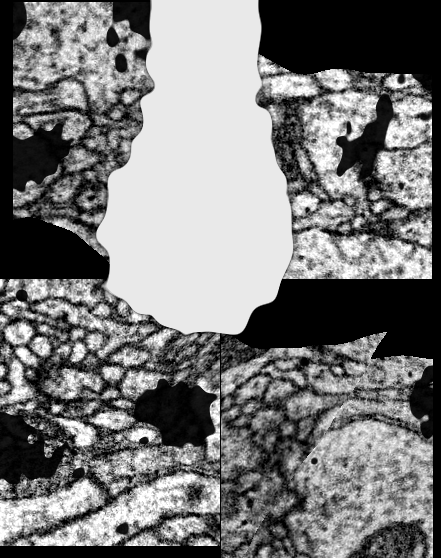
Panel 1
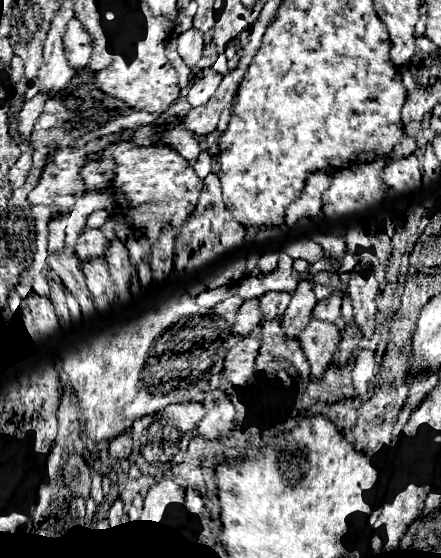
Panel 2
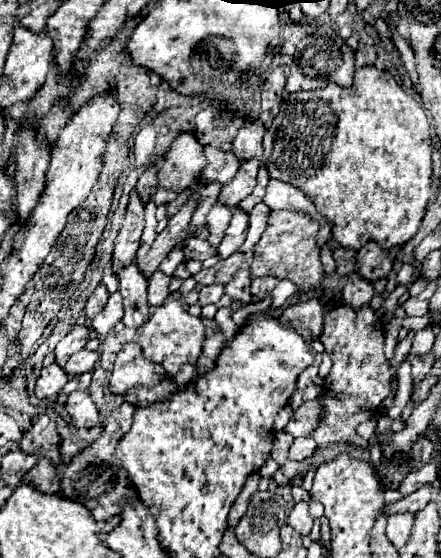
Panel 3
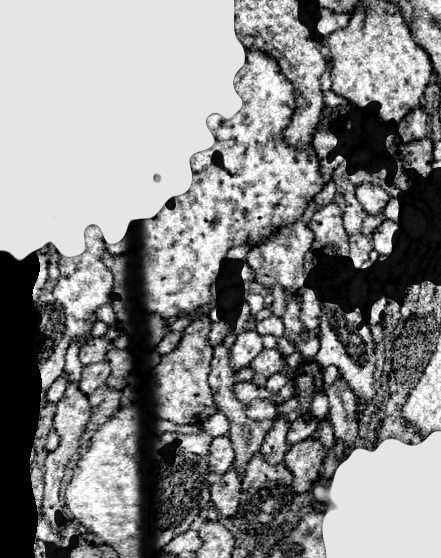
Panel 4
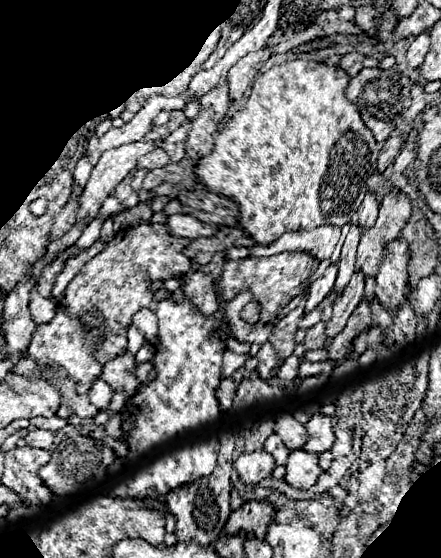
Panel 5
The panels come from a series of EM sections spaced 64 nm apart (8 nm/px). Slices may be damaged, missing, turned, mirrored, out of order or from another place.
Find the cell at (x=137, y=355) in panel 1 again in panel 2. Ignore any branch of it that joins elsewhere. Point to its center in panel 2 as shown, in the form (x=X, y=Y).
(x=299, y=315)

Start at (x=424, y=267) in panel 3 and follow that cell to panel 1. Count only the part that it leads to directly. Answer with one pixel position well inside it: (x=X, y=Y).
(x=276, y=393)

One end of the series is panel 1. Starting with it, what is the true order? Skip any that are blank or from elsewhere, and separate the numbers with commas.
1, 4, 2, 3, 5

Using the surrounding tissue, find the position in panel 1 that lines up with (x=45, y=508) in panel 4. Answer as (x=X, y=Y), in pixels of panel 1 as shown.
(x=394, y=405)

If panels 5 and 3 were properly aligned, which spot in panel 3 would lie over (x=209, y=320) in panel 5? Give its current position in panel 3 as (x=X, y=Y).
(x=273, y=332)

